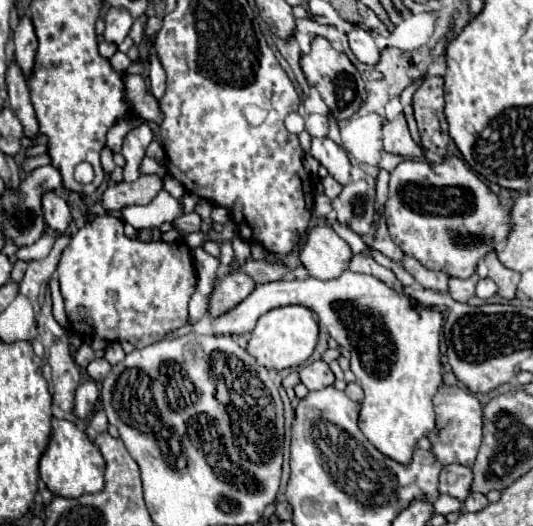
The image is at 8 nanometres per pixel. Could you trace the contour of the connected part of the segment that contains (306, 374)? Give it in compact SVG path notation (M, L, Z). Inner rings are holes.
M316 360L316 362L312 362L300 370L300 382L308 390L322 390L322 388L334 384L334 374L326 362Z

